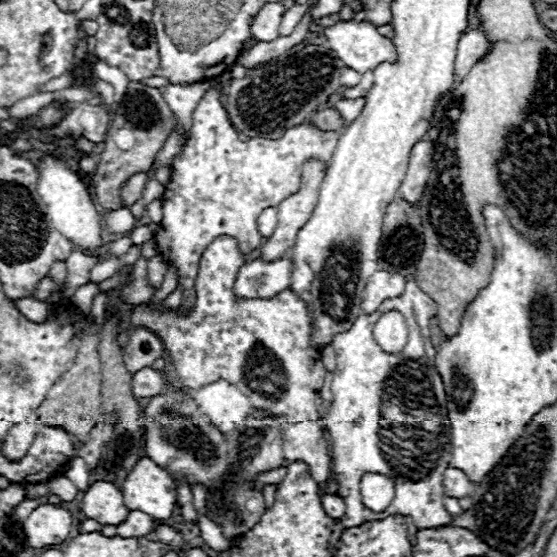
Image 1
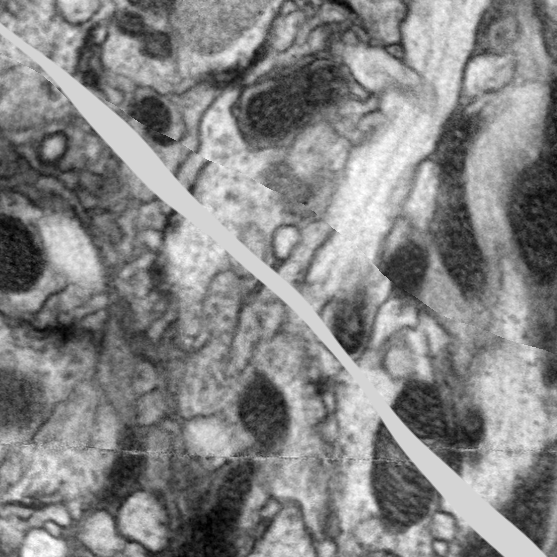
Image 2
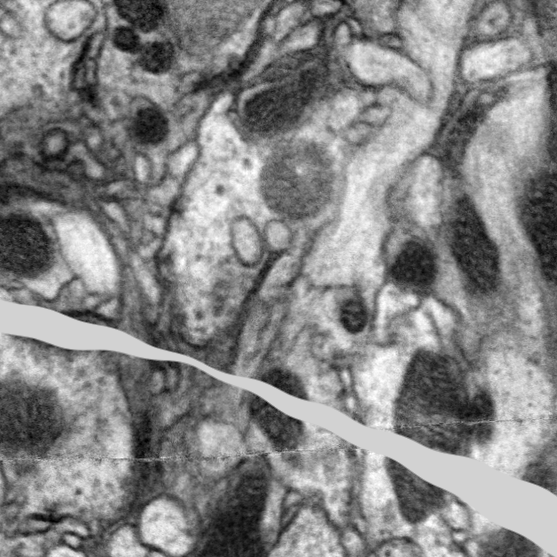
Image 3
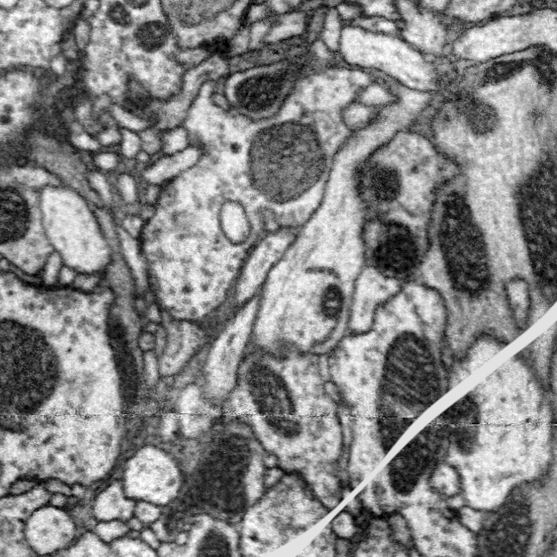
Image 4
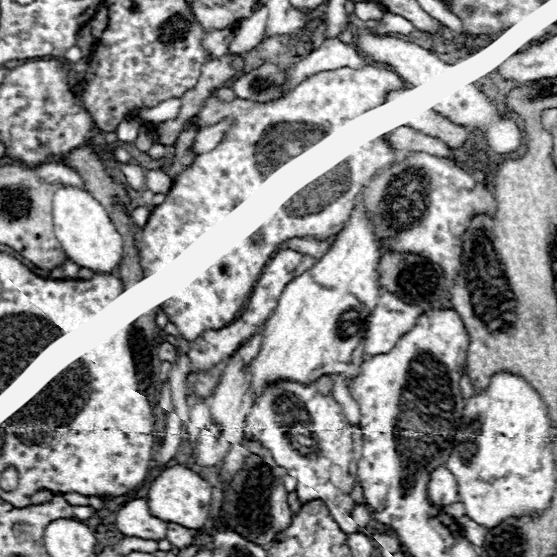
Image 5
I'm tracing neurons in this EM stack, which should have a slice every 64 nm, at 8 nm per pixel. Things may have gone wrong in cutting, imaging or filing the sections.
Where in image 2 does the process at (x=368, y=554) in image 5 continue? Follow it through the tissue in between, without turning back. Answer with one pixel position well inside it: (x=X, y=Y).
(x=326, y=549)

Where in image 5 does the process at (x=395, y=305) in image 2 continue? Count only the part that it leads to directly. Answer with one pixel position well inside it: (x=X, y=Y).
(x=391, y=320)

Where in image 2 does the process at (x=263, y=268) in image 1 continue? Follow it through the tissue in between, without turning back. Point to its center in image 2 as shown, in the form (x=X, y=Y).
(x=259, y=320)

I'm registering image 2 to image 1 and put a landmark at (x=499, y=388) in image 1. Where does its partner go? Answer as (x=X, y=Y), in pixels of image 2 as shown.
(x=508, y=419)

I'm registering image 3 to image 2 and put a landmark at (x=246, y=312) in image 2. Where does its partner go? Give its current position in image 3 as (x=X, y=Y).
(x=252, y=300)

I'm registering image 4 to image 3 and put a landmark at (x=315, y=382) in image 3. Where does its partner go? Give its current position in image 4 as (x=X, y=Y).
(x=294, y=365)

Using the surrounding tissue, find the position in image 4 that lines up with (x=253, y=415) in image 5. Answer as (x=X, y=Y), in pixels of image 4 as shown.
(x=238, y=401)

